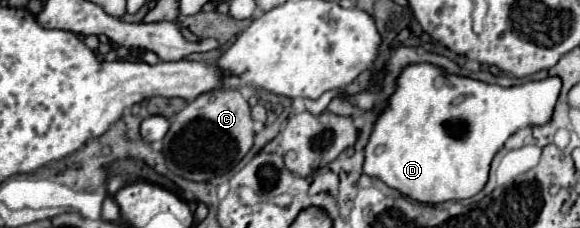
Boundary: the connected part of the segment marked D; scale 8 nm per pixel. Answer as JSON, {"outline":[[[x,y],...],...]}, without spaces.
{"outline":[[[434,63],[406,65],[396,77],[396,91],[386,101],[380,117],[376,117],[372,135],[364,149],[364,173],[380,177],[388,187],[420,201],[442,203],[452,199],[470,199],[484,189],[494,155],[504,147],[510,135],[518,129],[544,125],[552,119],[556,99],[560,95],[562,79],[548,77],[542,81],[528,81],[514,87],[500,87],[482,83],[472,77],[446,73]]]}

